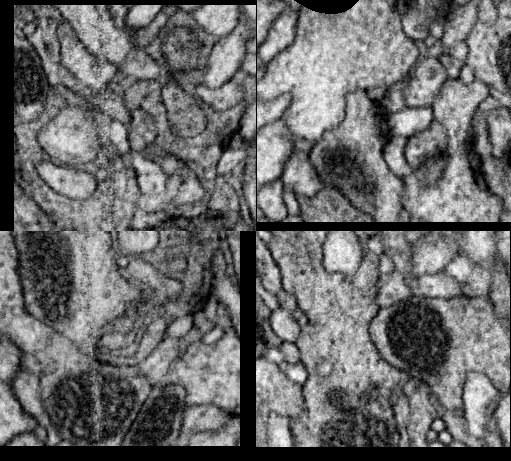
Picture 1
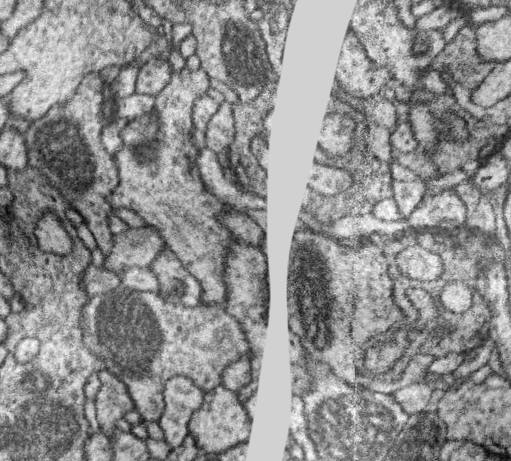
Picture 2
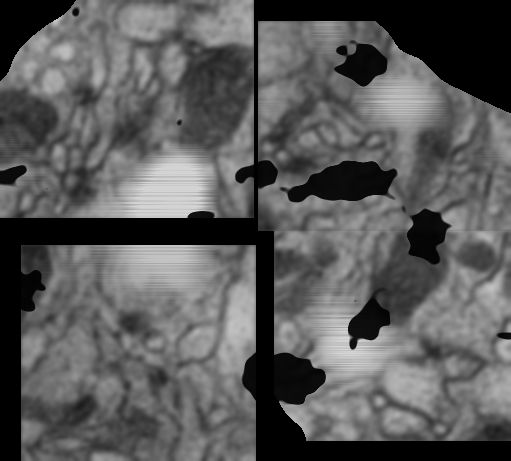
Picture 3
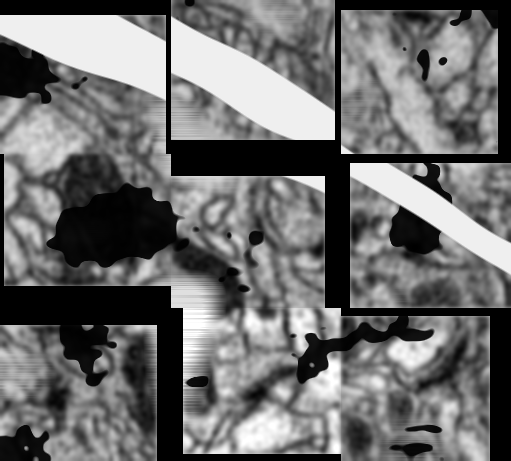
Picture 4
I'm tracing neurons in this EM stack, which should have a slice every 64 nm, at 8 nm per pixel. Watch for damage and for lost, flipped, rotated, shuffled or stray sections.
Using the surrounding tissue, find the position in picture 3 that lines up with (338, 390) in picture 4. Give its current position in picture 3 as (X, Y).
(491, 405)

